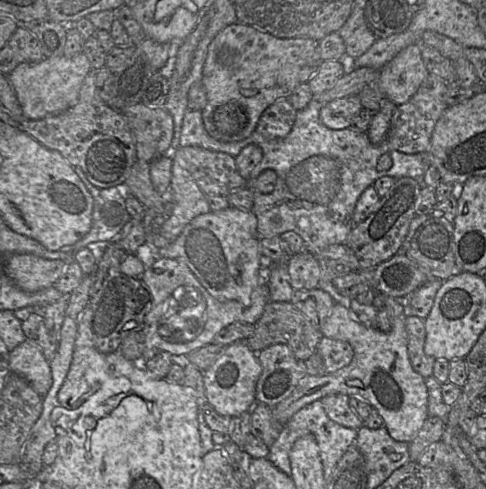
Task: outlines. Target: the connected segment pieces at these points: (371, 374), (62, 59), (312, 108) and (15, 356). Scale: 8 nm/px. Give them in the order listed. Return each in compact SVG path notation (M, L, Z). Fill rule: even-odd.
M382 296L382 306L388 311L391 330L387 333L370 329L352 319L349 310L335 303L320 332L322 336L348 342L353 349L349 365L322 376L304 376L293 392L272 408L274 418L284 425L299 409L330 394L342 393L366 400L380 415L383 426L396 441L411 442L428 418L428 391L425 378L411 366L404 308L394 298Z
M79 53L73 57L61 55L43 58L37 63L21 63L7 77L22 107L24 118L28 120L41 120L61 114L75 106L78 103L85 77L90 71L92 71L92 68L88 58L84 53Z
M312 99L309 104L297 111L293 127L289 134L277 140L267 140L262 135L253 133L249 137L249 144L254 144L262 149L262 159L250 174L250 180L254 180L266 169L275 171L277 181L272 192L262 194L252 191L252 212L257 219L257 234L259 241L262 238L279 237L282 233L293 231L303 240L304 250L311 253L320 252L330 245L345 244L348 235L355 226L352 215L360 194L372 186L373 183L384 176L398 179L409 177L414 179L419 186L423 186L423 177L430 166L430 154L428 152L417 154L405 154L390 149L386 140L374 145L370 142L366 132L356 132L350 128L331 130L323 125L319 118L322 103ZM388 154L392 160L392 166L385 171L378 171L378 159Z
M26 338L9 353L11 373L25 378L35 391L44 397L52 386L50 362L46 360L38 344Z

